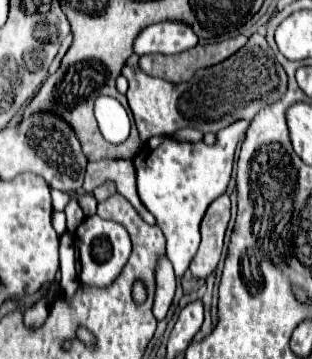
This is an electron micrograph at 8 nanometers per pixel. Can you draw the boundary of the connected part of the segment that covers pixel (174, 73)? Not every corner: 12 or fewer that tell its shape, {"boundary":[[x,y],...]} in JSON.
{"boundary":[[247,37],[197,45],[177,55],[141,55],[139,67],[165,81],[189,81],[217,65]]}

